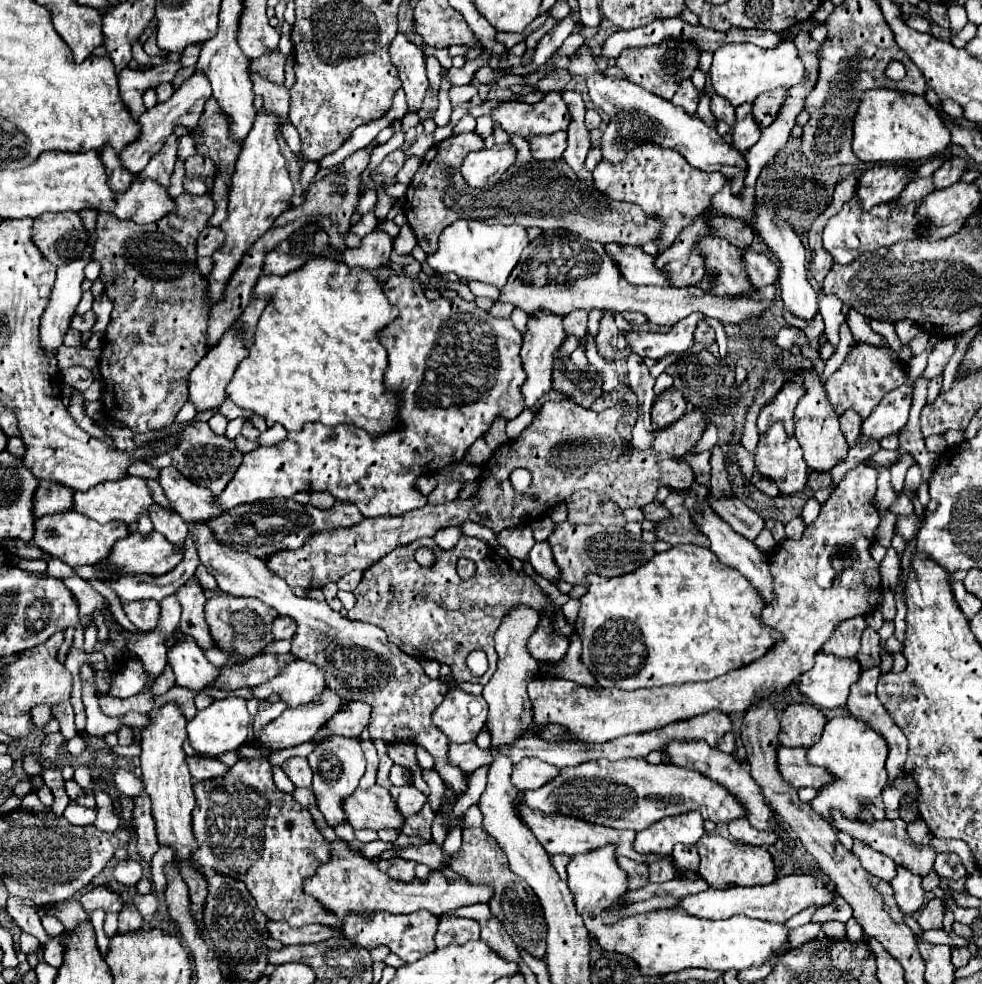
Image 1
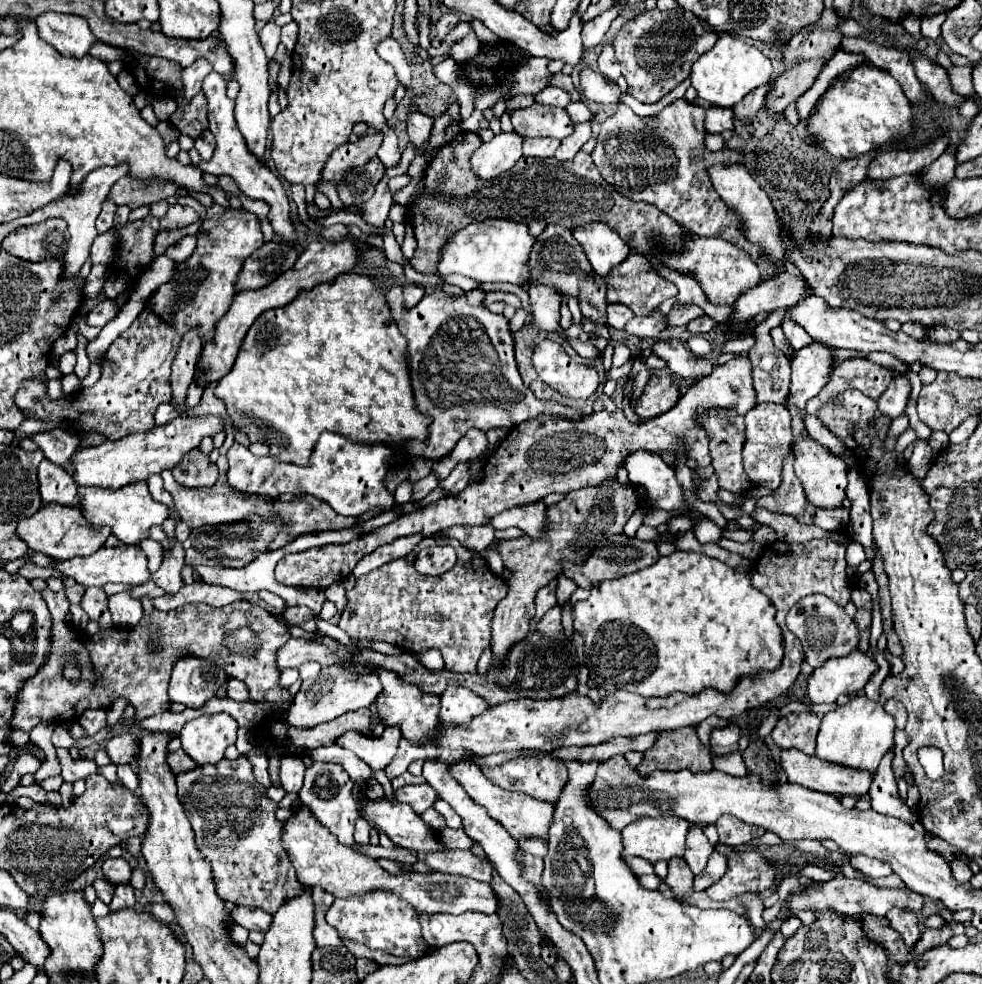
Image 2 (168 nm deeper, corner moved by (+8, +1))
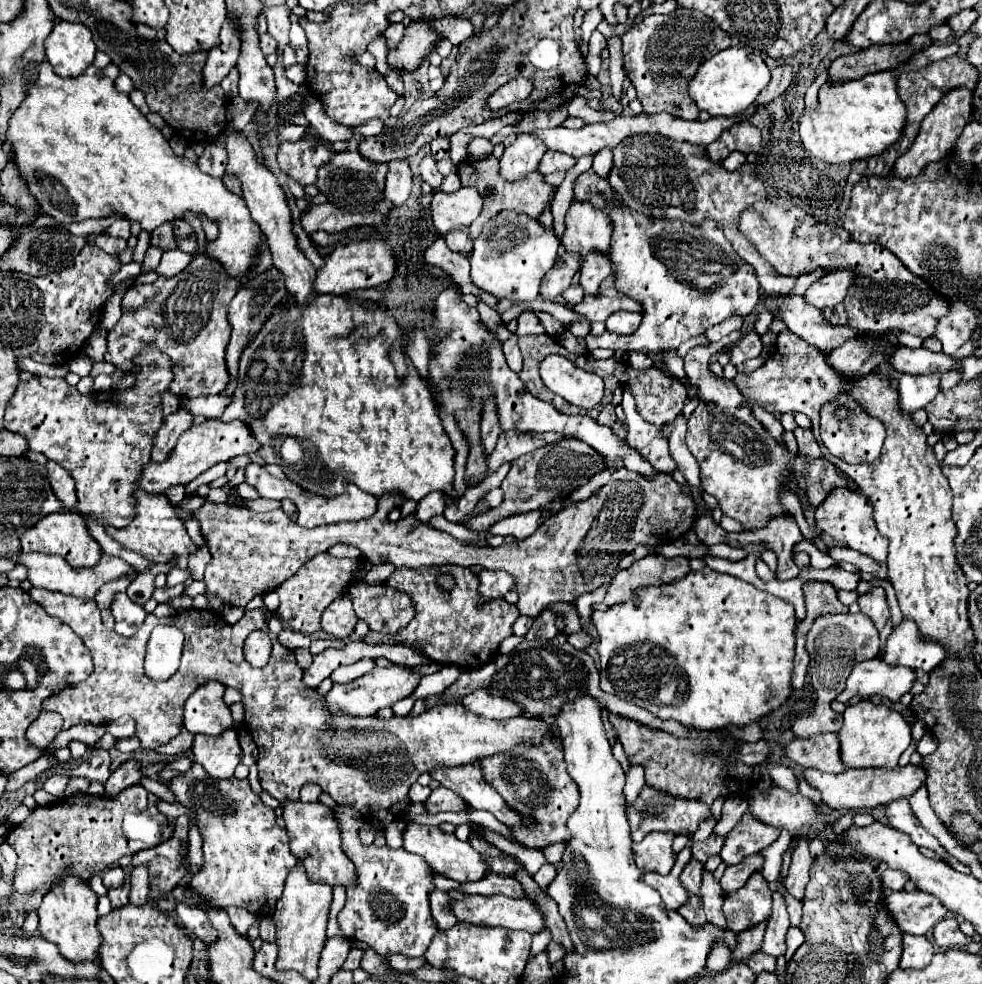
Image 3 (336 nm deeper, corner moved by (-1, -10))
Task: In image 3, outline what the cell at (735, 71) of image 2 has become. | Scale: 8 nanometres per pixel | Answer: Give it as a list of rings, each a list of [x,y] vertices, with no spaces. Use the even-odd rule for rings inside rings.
[[[726,48],[706,62],[702,62],[688,84],[688,94],[700,110],[706,110],[710,116],[738,116],[754,100],[760,90],[770,82],[770,70],[758,54],[746,52],[742,48]]]

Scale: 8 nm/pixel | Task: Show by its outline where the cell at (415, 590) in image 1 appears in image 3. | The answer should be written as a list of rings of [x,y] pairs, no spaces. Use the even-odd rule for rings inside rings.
[[[450,566],[450,568],[398,568],[386,582],[392,588],[398,588],[412,596],[416,618],[402,628],[394,636],[386,636],[380,632],[370,632],[364,642],[366,644],[404,644],[416,650],[422,650],[424,656],[438,664],[456,664],[464,670],[474,670],[490,662],[500,648],[500,642],[506,636],[512,636],[512,624],[520,616],[518,608],[508,604],[506,600],[494,600],[480,606],[478,596],[478,578],[468,568]],[[440,574],[448,574],[454,578],[452,590],[442,590],[438,586]],[[452,660],[476,660],[476,662],[452,662]]]

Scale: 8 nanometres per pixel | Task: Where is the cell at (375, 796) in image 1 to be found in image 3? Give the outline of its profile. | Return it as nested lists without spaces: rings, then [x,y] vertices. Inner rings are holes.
[[[408,824],[404,830],[404,848],[412,854],[420,854],[436,874],[452,878],[460,884],[474,882],[486,876],[490,872],[490,866],[484,862],[484,858],[470,846],[470,842],[458,840],[454,834],[442,832],[438,826],[422,826],[422,824]]]

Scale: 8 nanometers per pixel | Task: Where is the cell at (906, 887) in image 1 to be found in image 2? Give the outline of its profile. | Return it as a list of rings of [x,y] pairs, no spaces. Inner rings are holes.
[[[891,909],[887,913],[887,919],[889,919],[891,927],[901,933],[903,941],[907,943],[907,947],[913,947],[919,941],[921,931],[917,929],[919,919],[917,919],[915,913],[909,913],[909,909]]]

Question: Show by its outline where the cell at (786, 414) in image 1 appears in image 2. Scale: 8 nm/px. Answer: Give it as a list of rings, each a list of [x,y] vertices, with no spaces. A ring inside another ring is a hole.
[[[811,343],[793,355],[789,405],[797,405],[797,409],[803,411],[805,403],[815,397],[829,381],[833,357],[835,355],[821,343]]]

